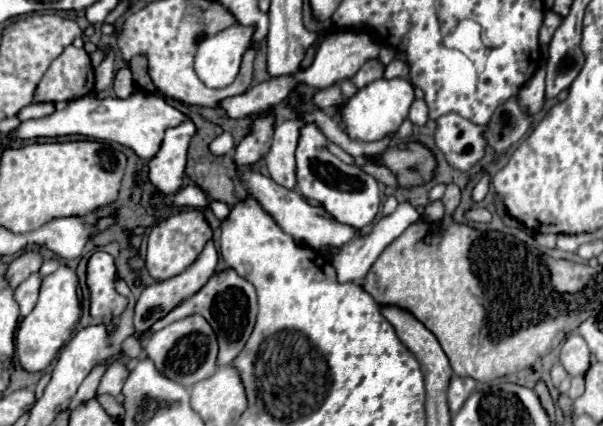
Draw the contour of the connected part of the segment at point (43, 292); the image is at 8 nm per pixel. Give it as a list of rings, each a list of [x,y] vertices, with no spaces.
[[[60,265],[52,275],[44,277],[36,307],[32,309],[30,315],[22,319],[16,331],[16,357],[26,371],[36,373],[46,369],[54,361],[58,351],[64,347],[64,343],[72,337],[74,327],[82,313],[76,287],[78,287],[78,277],[66,265]]]

